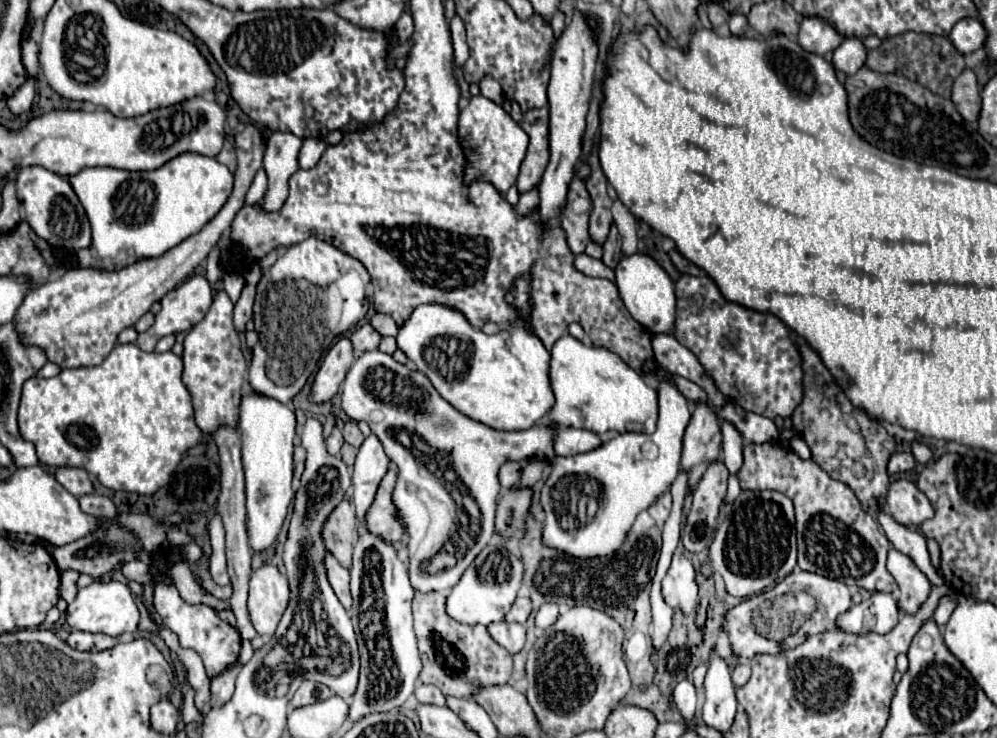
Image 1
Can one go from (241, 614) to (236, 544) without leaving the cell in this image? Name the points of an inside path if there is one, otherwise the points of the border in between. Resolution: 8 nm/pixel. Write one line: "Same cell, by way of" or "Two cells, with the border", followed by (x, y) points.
Same cell, by way of (242, 579)

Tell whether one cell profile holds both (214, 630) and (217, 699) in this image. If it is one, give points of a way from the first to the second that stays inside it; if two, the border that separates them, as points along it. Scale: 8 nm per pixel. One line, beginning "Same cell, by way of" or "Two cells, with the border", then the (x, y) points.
Two cells, with the border (211, 679), (214, 679), (215, 677), (222, 675), (225, 671), (230, 670), (230, 668), (232, 666), (235, 666), (238, 662)

